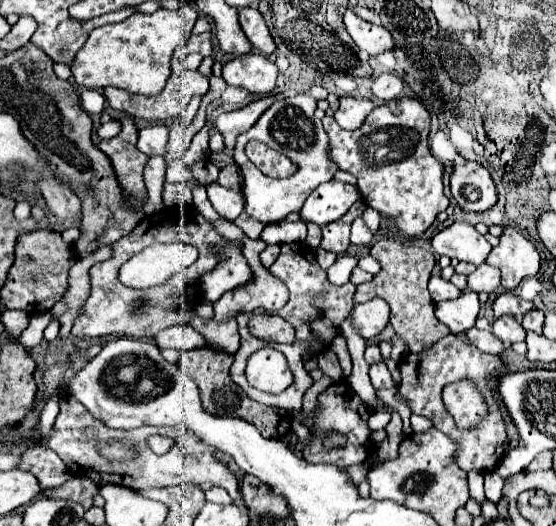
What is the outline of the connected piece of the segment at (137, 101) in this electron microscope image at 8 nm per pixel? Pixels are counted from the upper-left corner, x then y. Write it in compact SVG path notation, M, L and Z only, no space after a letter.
M203 33L200 35L192 35L184 47L178 47L174 51L174 57L172 57L172 63L174 63L174 73L170 75L168 79L168 85L166 89L156 95L156 97L144 97L144 95L130 95L128 91L122 91L122 89L116 89L116 87L106 87L104 89L104 97L110 101L110 107L112 109L118 109L130 117L136 117L136 119L146 119L150 123L160 123L160 121L166 121L166 119L178 118L179 114L182 114L188 107L190 99L194 95L206 95L210 85L208 85L208 79L204 75L200 75L198 71L188 71L182 67L182 57L190 51L213 51L211 34Z

